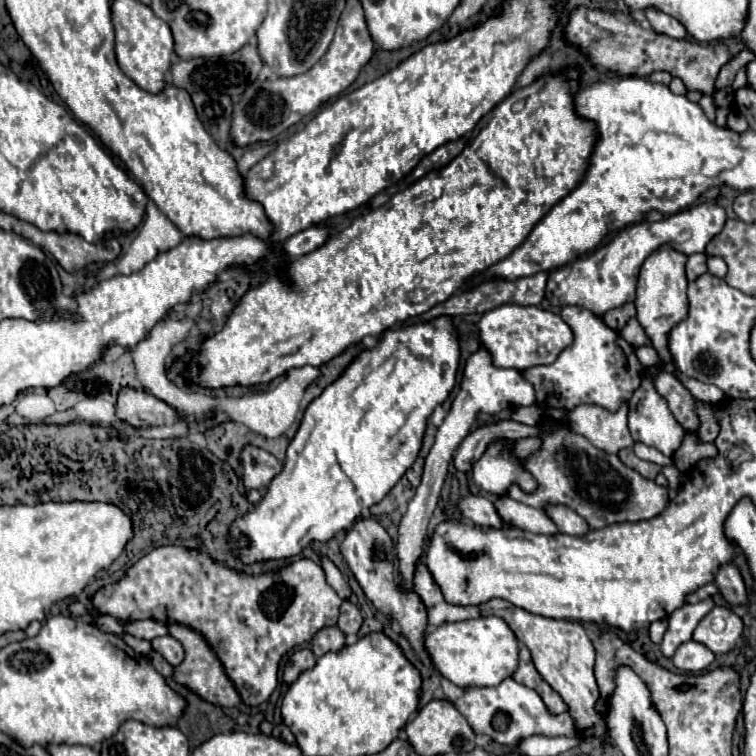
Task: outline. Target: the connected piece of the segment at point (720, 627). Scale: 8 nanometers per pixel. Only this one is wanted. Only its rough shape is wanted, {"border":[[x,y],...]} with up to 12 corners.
{"border":[[715,606],[695,628],[693,640],[713,654],[727,654],[743,622]]}

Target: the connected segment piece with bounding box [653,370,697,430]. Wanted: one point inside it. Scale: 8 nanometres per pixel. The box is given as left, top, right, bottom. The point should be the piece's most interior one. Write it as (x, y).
(680, 402)

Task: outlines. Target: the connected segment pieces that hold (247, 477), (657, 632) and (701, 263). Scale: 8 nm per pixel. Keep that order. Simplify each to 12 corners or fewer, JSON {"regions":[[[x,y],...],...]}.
{"regions":[[[245,446],[243,484],[265,492],[283,464],[267,450]],[[657,620],[649,628],[649,636],[655,644],[665,634],[667,620]],[[691,254],[687,280],[697,280],[707,272],[705,254]]]}

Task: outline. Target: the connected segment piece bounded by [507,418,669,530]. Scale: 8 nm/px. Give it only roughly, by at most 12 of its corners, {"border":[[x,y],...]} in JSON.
{"border":[[565,422],[539,424],[523,460],[539,482],[507,494],[565,504],[591,530],[667,508],[667,488]]}

